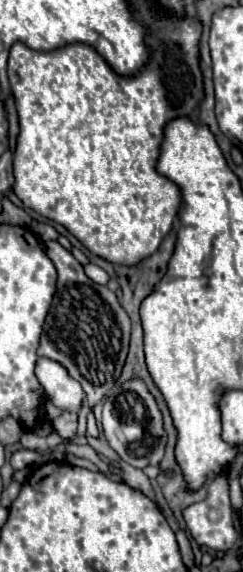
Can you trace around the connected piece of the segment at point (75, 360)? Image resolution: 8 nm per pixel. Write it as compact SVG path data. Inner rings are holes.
M46 241L46 253L58 271L58 283L52 307L44 321L38 355L62 363L82 385L88 403L96 405L120 377L128 353L130 317L120 307L116 293L90 281L84 267L58 241Z

